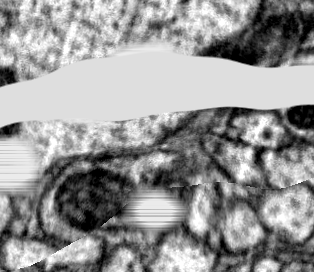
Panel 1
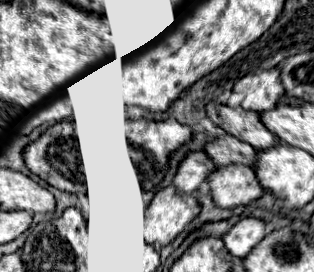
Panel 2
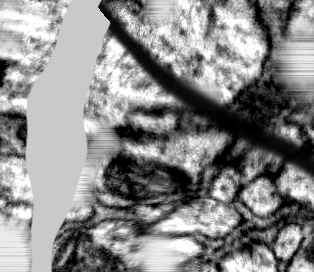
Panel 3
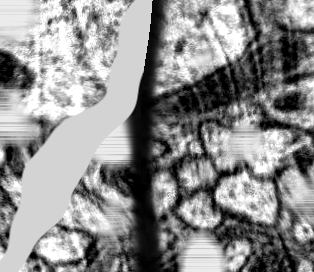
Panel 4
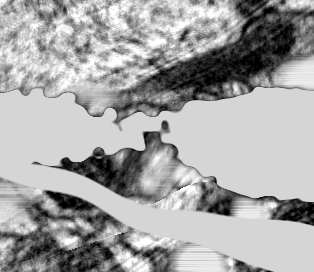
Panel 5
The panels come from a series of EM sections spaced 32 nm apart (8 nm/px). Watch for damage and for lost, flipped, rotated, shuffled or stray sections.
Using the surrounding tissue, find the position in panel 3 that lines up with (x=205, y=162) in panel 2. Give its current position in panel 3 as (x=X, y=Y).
(x=239, y=179)

